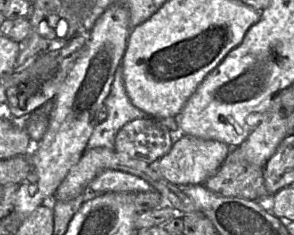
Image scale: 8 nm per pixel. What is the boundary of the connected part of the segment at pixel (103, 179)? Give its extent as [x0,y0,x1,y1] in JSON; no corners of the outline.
[86,169,154,200]

